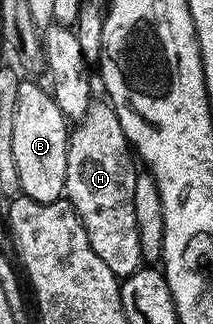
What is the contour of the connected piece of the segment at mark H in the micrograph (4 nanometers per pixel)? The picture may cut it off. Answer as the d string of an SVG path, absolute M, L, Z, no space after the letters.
M90 102L85 116L69 132L64 198L75 209L83 229L87 229L91 249L99 253L111 273L124 277L143 265L139 225L135 225L135 181L139 167L115 109L108 102L97 102Z

